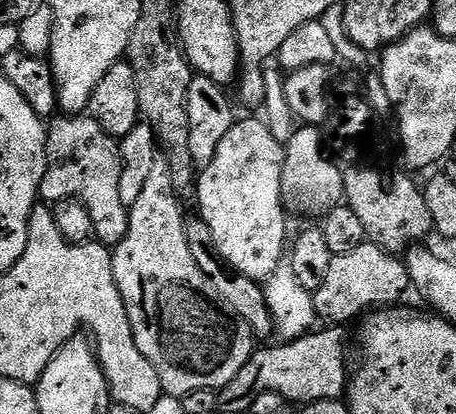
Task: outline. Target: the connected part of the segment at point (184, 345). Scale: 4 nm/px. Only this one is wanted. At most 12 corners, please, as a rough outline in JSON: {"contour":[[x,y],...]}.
{"contour":[[154,167],[112,249],[162,393],[226,388],[255,351],[214,303]]}

